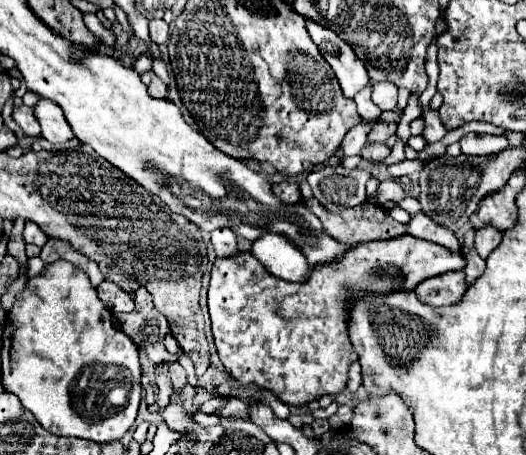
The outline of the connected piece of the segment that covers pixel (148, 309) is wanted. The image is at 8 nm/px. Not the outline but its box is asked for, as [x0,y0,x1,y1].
[113,289,171,363]

